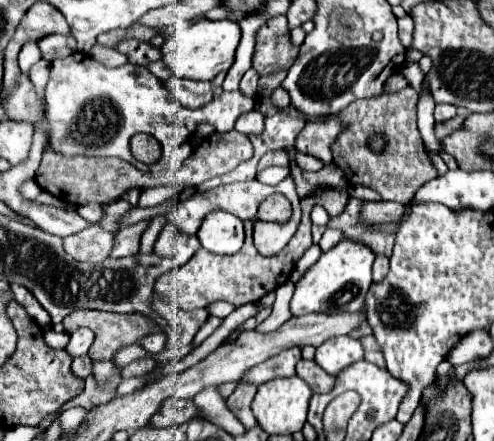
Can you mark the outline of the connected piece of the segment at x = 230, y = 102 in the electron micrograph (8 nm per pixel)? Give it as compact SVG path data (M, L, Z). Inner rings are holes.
M72 53L56 59L50 65L50 79L46 85L46 117L50 125L50 149L64 157L120 157L140 171L162 171L168 167L170 151L176 149L196 131L200 123L214 125L216 133L228 133L240 115L254 111L256 99L238 91L224 91L200 109L186 109L172 95L160 79L146 67L122 65L108 69L84 53ZM148 133L162 145L162 159L154 165L136 161L130 153L130 137Z

